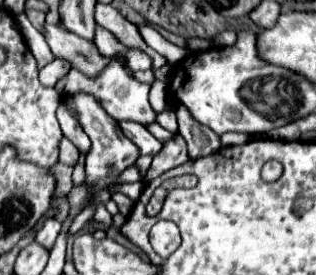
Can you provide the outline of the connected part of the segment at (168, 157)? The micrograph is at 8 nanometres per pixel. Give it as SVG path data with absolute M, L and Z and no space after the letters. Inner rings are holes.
M177 133L177 137L173 141L169 141L169 143L165 143L163 151L157 157L153 157L153 163L151 163L151 167L149 167L147 177L145 177L143 183L149 183L155 177L159 177L161 173L165 173L165 171L169 171L169 169L173 169L177 165L183 165L187 161L191 161L187 145L185 145L183 137Z

